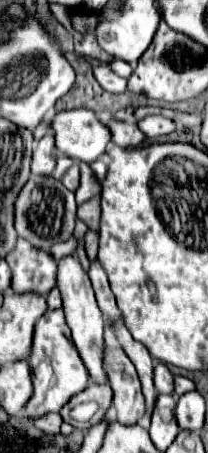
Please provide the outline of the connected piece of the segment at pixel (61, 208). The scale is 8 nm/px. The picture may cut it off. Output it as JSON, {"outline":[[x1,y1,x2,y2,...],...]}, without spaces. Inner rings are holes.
{"outline":[[32,175,28,179,28,185,20,191,20,197,16,201,16,231,22,239,28,239,38,249,48,251,54,243,68,241,74,233,76,225,76,201,74,193,68,191,60,181,54,177,42,177]]}

